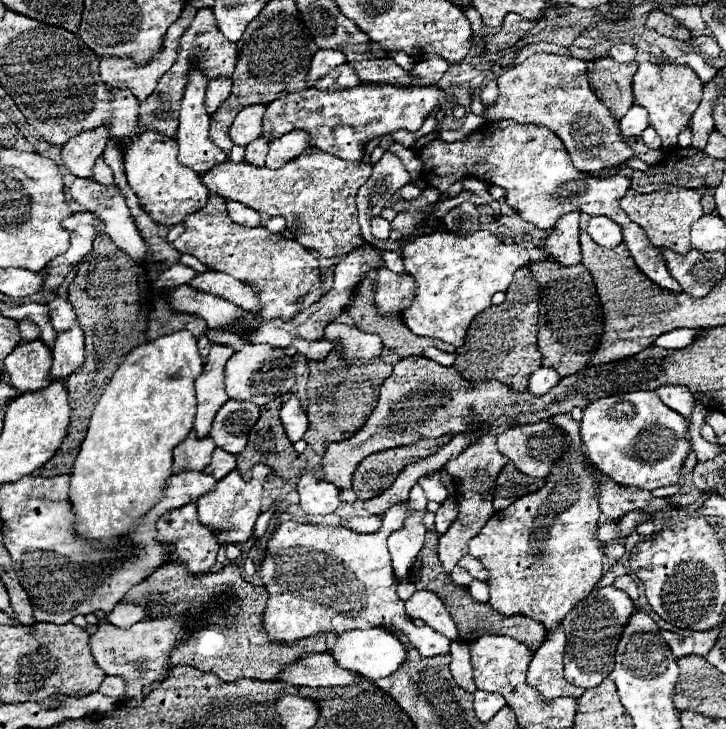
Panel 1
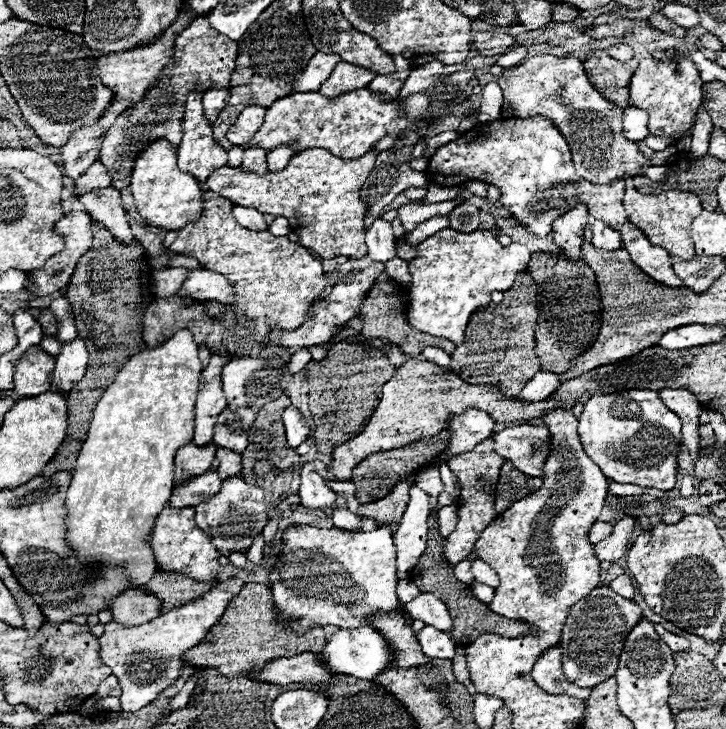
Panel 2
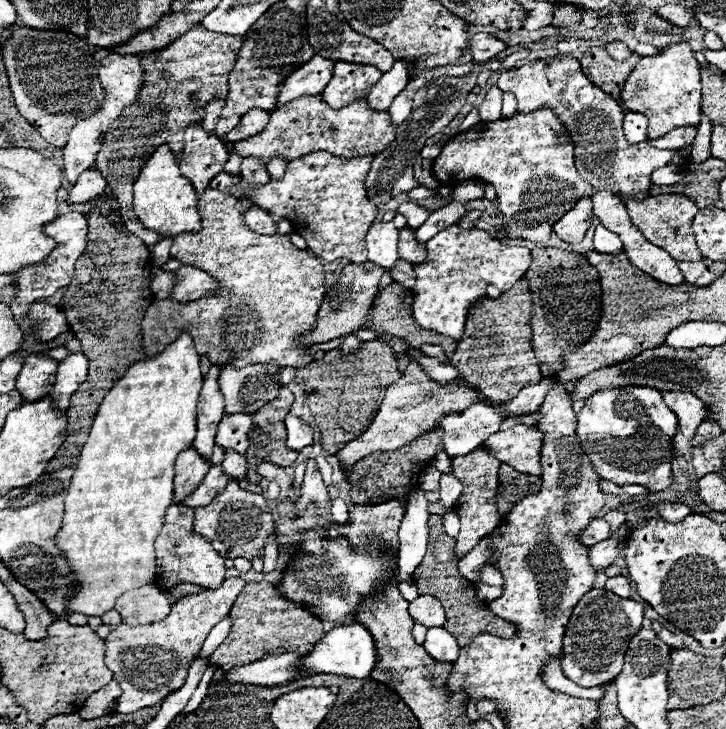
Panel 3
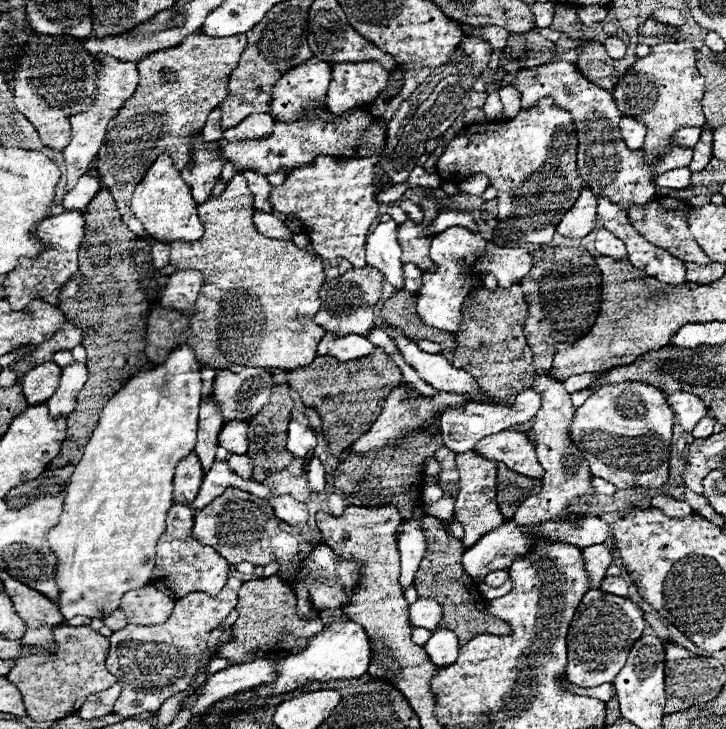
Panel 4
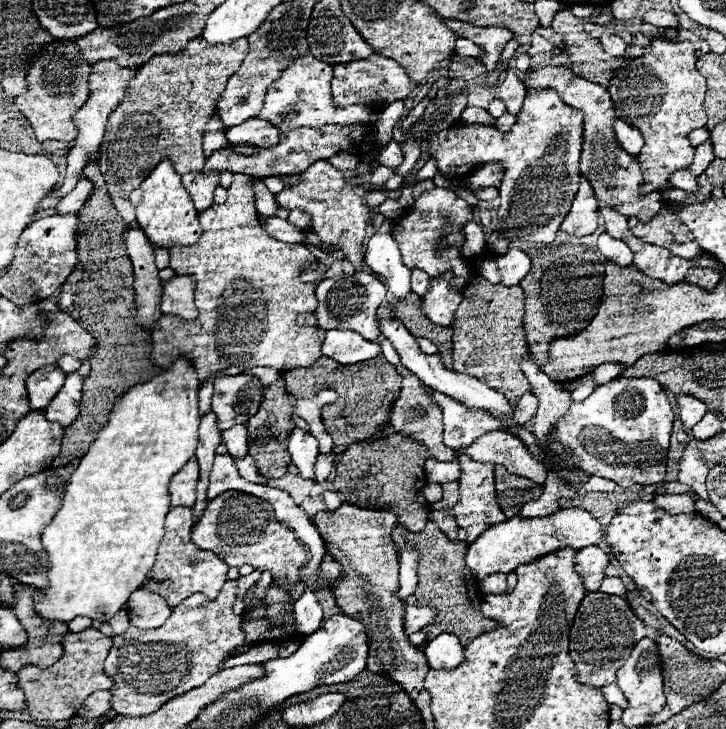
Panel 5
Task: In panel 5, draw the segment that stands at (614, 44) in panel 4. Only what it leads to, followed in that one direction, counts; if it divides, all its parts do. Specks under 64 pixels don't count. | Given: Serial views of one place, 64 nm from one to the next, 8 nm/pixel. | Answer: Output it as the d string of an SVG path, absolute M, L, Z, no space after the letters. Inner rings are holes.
M602 34L598 40L600 40L602 48L604 48L608 54L612 54L612 56L624 56L626 42L624 42L620 36L616 36L616 34Z

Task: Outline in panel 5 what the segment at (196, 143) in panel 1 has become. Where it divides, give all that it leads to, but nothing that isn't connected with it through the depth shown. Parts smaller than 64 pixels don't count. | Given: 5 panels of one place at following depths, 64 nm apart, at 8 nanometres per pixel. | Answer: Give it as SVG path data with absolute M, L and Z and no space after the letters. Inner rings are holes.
M192 172L182 176L182 184L190 194L190 200L194 202L196 212L204 212L206 208L212 206L212 198L214 198L214 190L220 182L218 174L212 176L204 176L202 172Z

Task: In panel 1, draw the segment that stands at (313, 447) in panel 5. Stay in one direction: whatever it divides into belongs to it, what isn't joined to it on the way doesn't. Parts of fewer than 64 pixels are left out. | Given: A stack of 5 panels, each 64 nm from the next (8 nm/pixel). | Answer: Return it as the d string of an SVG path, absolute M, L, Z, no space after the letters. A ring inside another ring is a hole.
M292 396L290 400L284 402L284 406L280 410L280 420L282 420L282 424L286 428L286 436L288 436L288 440L292 444L302 440L304 432L308 430L308 418L306 418L306 414L300 408L300 400L298 398Z

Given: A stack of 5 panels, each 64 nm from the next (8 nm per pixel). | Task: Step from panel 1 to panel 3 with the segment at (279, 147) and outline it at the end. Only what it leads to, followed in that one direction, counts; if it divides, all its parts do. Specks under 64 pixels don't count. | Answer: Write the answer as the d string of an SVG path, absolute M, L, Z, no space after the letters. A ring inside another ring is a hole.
M272 158L268 164L268 174L270 178L282 178L286 174L286 162L282 158Z

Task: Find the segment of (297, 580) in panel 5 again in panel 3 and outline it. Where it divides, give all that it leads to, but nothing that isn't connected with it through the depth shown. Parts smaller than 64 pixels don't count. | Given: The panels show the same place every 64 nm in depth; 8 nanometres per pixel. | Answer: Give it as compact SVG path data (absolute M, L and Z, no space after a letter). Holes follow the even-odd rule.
M230 482L222 494L218 494L208 506L196 508L194 532L204 536L214 550L224 558L246 558L254 560L264 554L264 546L270 534L274 534L274 542L284 552L294 552L296 542L288 536L282 536L274 526L274 516L262 494L252 494L240 488L236 482Z

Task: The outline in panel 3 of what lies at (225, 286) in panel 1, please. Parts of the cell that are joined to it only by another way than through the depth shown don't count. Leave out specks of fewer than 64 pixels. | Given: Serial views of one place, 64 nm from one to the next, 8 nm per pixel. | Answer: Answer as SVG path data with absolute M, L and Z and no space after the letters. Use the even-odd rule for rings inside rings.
M182 266L180 270L176 270L176 284L174 284L168 300L188 304L216 288L218 288L218 280L210 278L210 274L206 274L198 268L192 268L192 266Z

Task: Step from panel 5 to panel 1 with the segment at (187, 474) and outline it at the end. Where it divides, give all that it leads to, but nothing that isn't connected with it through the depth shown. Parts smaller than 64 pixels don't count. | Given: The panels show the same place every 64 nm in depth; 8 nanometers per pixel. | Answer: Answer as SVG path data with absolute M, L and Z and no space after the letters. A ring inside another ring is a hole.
M194 432L176 446L174 450L174 472L204 472L204 468L212 460L212 452L216 450L214 440L208 438L194 438Z

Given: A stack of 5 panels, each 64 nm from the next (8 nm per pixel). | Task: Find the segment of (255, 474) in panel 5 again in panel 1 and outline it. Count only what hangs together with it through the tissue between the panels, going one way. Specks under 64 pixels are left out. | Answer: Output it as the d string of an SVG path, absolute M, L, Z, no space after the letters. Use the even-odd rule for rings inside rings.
M216 448L212 454L212 462L210 468L214 472L214 478L224 478L226 474L230 474L232 470L236 470L236 456L230 452L224 452L222 448Z

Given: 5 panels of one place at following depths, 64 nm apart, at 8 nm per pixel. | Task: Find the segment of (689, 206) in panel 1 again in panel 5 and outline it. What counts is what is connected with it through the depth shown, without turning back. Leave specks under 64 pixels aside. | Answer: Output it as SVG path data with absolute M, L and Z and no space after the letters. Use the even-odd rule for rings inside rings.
M672 204L646 224L642 224L638 218L630 218L628 222L630 222L632 234L648 244L662 246L670 250L674 256L682 256L688 260L698 256L700 246L690 234L688 226L682 224L680 218L672 212Z

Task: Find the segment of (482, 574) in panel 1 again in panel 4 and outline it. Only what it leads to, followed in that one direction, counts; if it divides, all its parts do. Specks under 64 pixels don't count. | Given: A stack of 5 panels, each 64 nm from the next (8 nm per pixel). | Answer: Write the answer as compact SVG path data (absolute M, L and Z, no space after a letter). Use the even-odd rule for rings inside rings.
M496 570L496 572L492 572L492 574L488 574L488 576L484 578L484 584L492 586L492 588L498 588L498 586L502 586L506 580L508 580L508 572L506 572L506 570Z

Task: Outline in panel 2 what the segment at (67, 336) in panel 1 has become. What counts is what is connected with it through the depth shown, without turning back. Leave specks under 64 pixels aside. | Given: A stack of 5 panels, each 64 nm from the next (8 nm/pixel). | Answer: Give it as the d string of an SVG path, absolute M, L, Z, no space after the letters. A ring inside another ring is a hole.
M76 338L72 344L64 344L62 352L56 358L56 368L52 374L54 380L50 390L68 394L72 386L86 374L86 366L88 366L88 352L82 338Z

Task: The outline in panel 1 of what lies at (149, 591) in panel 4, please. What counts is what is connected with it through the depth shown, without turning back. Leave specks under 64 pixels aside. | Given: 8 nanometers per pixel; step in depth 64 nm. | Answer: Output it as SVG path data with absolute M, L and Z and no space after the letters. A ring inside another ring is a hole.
M118 602L114 610L108 614L108 622L118 628L130 628L136 622L148 618L148 608L134 602Z

